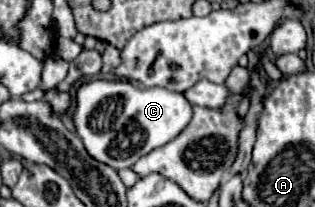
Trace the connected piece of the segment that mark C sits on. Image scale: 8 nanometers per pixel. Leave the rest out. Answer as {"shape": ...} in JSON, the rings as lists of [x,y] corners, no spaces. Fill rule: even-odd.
{"shape":[[[128,79],[84,81],[76,89],[74,103],[76,107],[72,111],[72,121],[86,151],[96,161],[106,163],[114,169],[132,167],[152,149],[172,141],[192,119],[192,105],[182,93],[164,87],[142,89]]]}

